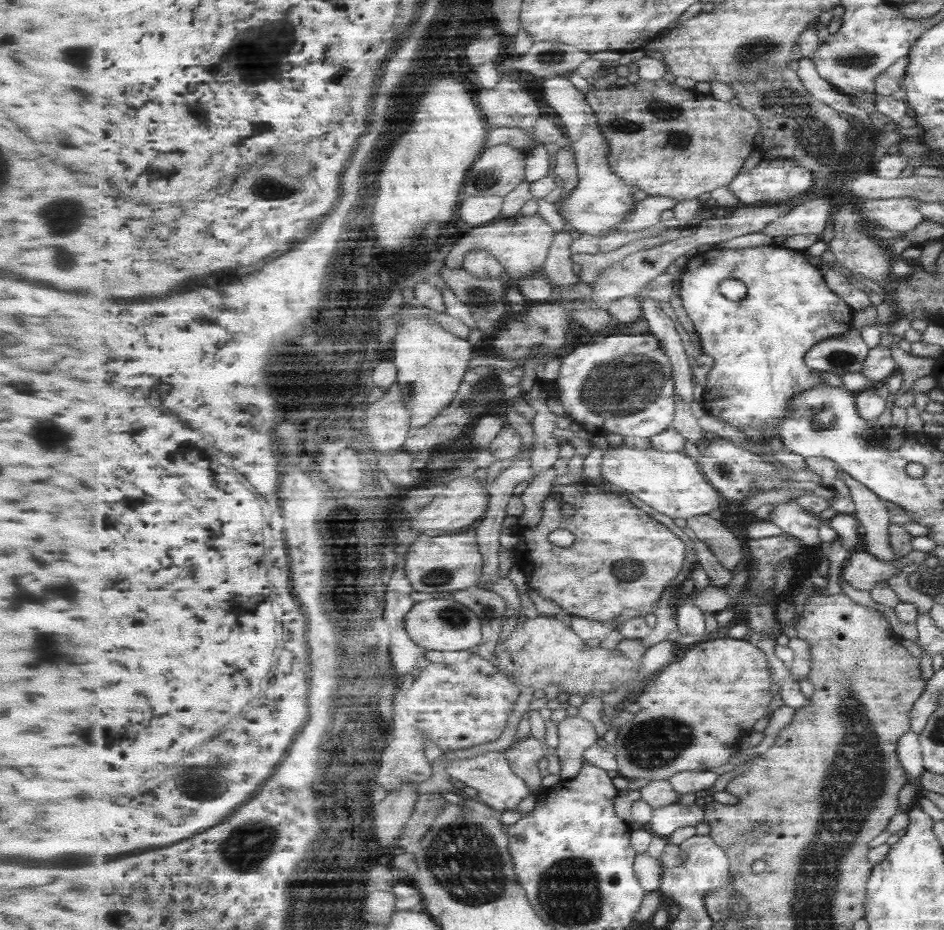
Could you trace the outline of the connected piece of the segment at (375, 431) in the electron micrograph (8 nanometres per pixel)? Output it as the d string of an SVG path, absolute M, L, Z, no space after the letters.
M396 382L386 391L386 395L381 399L371 404L369 410L367 410L367 424L365 426L369 427L369 436L373 438L373 446L379 454L383 456L393 456L395 452L401 452L403 446L405 446L405 440L407 440L407 434L411 422L411 413L407 410L405 406L402 392L400 386Z

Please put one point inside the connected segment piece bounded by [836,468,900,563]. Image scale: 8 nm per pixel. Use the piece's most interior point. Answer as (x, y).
(871, 512)

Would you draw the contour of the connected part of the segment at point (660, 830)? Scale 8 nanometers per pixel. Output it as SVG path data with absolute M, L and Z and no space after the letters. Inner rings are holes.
M678 802L654 809L649 824L654 836L669 837L680 828L697 826L706 819L706 809L699 804L683 805Z

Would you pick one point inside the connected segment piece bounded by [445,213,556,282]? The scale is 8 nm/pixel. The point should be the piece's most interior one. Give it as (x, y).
(520, 243)

